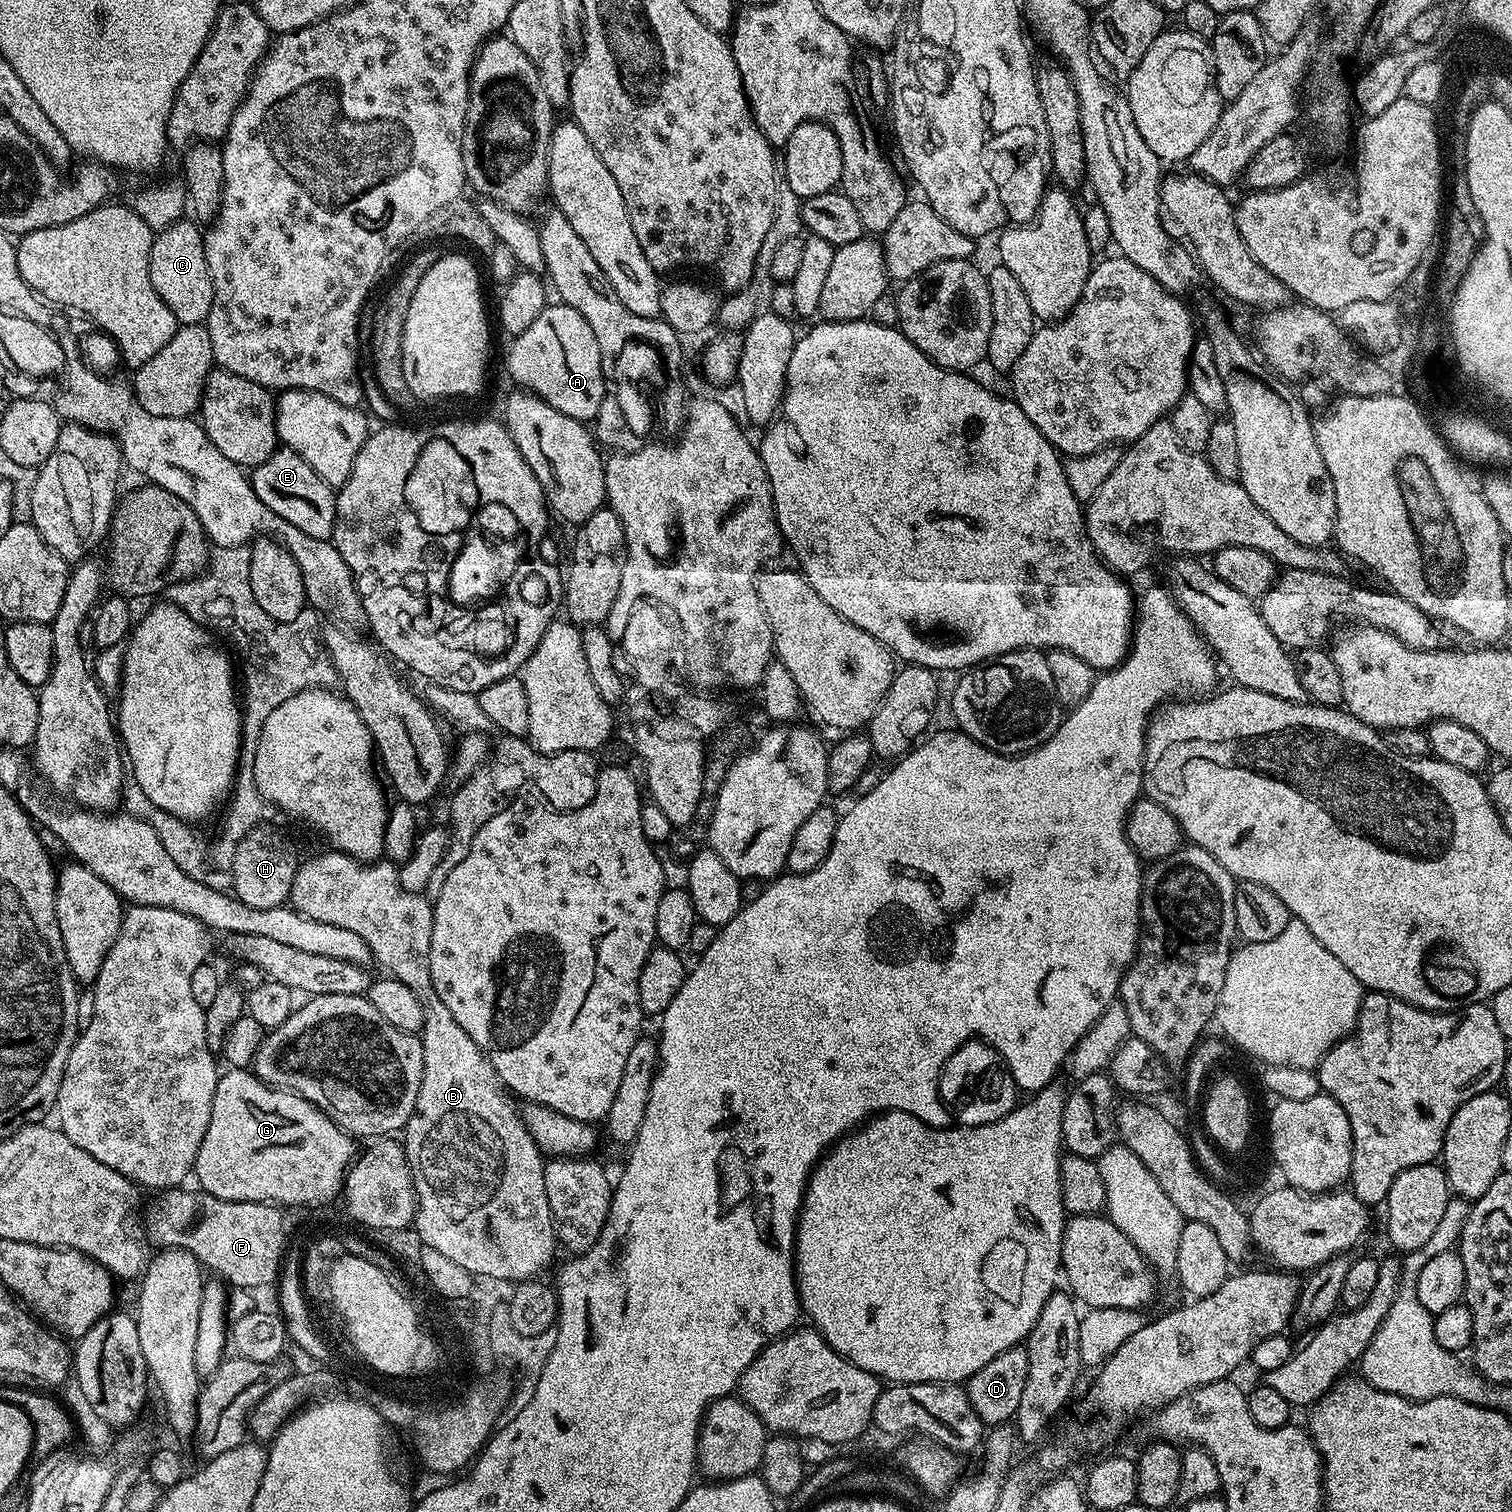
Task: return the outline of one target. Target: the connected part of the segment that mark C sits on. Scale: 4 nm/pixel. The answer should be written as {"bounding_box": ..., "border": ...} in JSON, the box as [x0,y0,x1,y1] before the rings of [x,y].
{"bounding_box":[150,219,216,325],"border":[[[195,219],[175,220],[153,235],[150,246],[150,286],[154,286],[158,298],[170,306],[170,314],[174,314],[177,325],[204,324],[207,321],[212,299],[216,295],[210,270],[206,266],[204,232]]]}

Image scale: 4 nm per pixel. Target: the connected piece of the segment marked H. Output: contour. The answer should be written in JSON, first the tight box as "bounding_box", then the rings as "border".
{"bounding_box":[231,822,298,909],"border":[[[265,822],[252,827],[231,853],[233,895],[256,909],[281,907],[291,897],[293,878],[298,867],[293,846],[270,824]]]}

